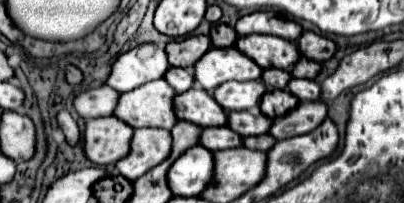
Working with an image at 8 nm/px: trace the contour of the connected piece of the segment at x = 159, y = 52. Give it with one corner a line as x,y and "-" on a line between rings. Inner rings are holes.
139,44
113,62
111,74
105,84
123,94
151,80
163,78
167,68
169,62
163,48
159,48
157,44

